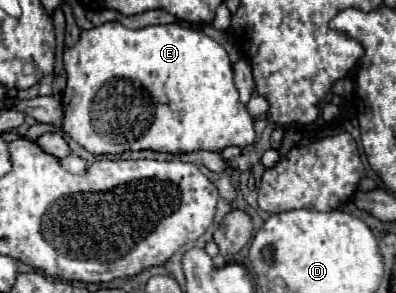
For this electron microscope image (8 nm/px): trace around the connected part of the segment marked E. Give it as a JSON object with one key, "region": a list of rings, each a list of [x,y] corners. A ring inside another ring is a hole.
{"region":[[[104,23],[100,27],[84,29],[80,33],[78,43],[64,49],[64,69],[66,69],[66,89],[62,95],[62,107],[64,107],[62,129],[76,143],[80,143],[84,149],[88,149],[94,155],[120,155],[124,151],[144,151],[144,149],[168,151],[168,153],[190,153],[190,151],[198,151],[198,149],[210,149],[210,151],[220,153],[222,149],[226,149],[230,145],[246,147],[256,137],[254,135],[254,121],[252,121],[250,113],[246,111],[246,107],[238,101],[238,89],[234,85],[234,73],[232,73],[232,65],[230,65],[226,49],[218,41],[204,35],[202,31],[182,27],[178,23],[152,25],[152,27],[144,27],[144,29],[128,29],[120,23]]]}

